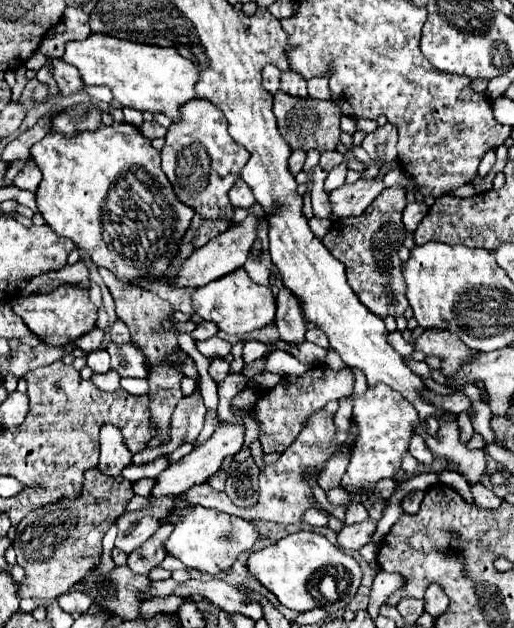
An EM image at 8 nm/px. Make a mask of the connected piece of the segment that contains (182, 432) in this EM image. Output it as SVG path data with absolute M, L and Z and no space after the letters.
M193 392L191 396L183 396L171 418L171 442L163 446L167 454L173 452L183 442L195 442L195 438L203 430L205 412L207 410L203 406L203 398L199 392Z

